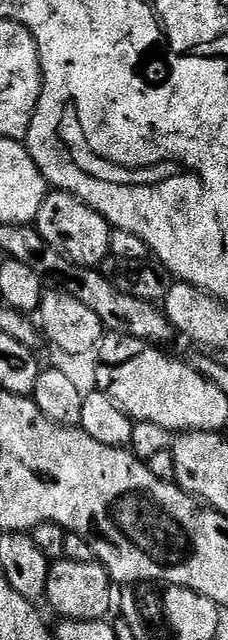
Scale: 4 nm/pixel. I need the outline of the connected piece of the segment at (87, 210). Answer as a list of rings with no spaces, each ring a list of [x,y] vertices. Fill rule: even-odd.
[[[49,190],[42,201],[42,209],[38,209],[35,229],[48,244],[58,249],[70,261],[83,267],[99,268],[100,264],[112,254],[111,235],[114,230],[111,223],[102,217],[102,213],[86,205],[78,197],[65,191]]]

